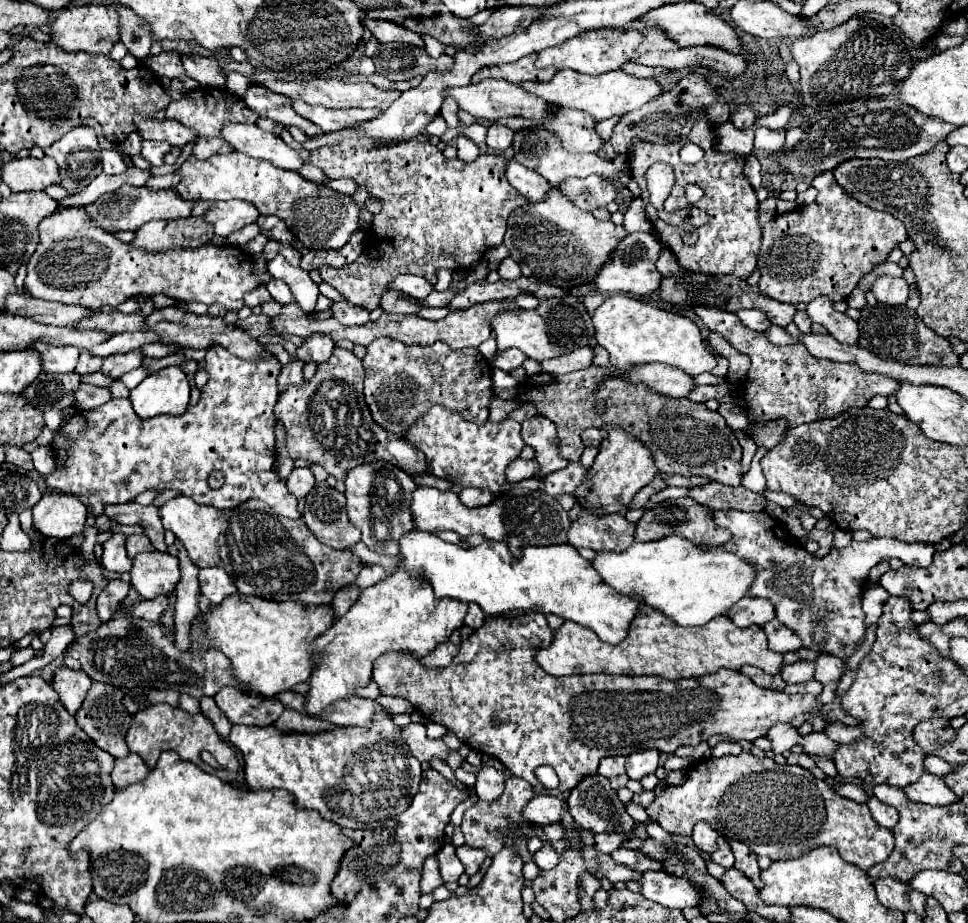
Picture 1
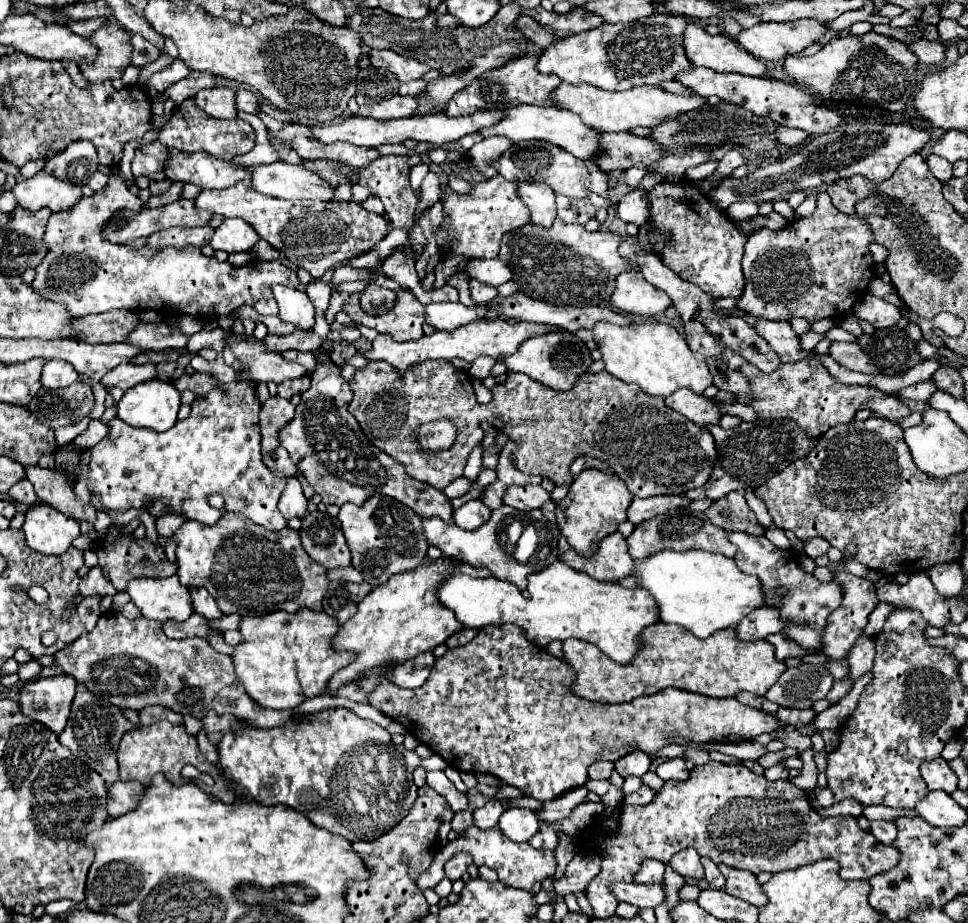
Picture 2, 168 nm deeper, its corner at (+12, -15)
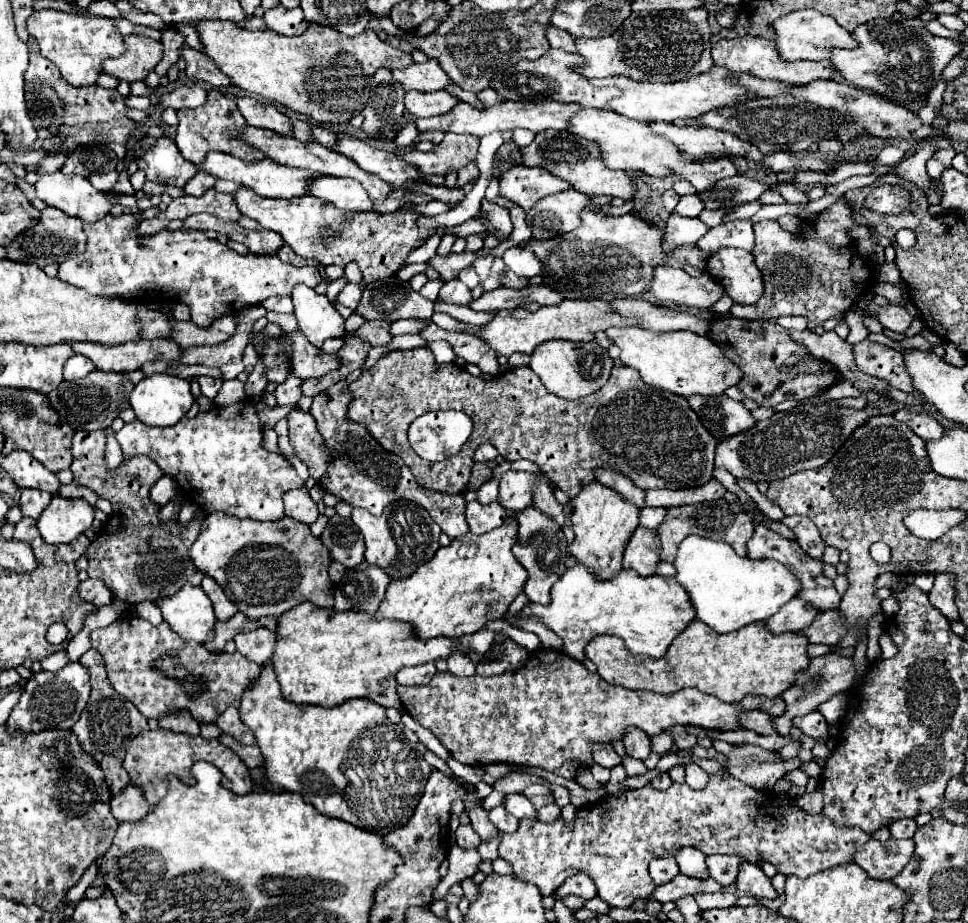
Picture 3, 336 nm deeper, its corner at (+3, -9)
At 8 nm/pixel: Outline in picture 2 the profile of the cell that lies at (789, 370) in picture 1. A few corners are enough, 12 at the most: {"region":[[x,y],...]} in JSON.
{"region":[[817,361],[749,377],[757,419],[793,419],[809,437],[863,407],[895,421],[909,409],[873,387],[837,383]]}

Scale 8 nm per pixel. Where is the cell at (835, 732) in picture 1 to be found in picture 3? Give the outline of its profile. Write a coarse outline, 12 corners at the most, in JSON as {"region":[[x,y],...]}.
{"region":[[764,711],[740,715],[744,729],[760,735],[776,733],[772,717]]}

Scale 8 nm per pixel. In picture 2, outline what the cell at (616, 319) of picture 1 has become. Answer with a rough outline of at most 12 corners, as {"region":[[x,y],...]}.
{"region":[[595,323],[605,371],[665,397],[707,363],[665,323]]}

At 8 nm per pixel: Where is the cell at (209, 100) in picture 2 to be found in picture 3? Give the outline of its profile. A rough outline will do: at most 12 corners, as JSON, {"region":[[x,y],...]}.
{"region":[[252,97],[236,103],[248,125],[294,137],[292,121],[272,103]]}

